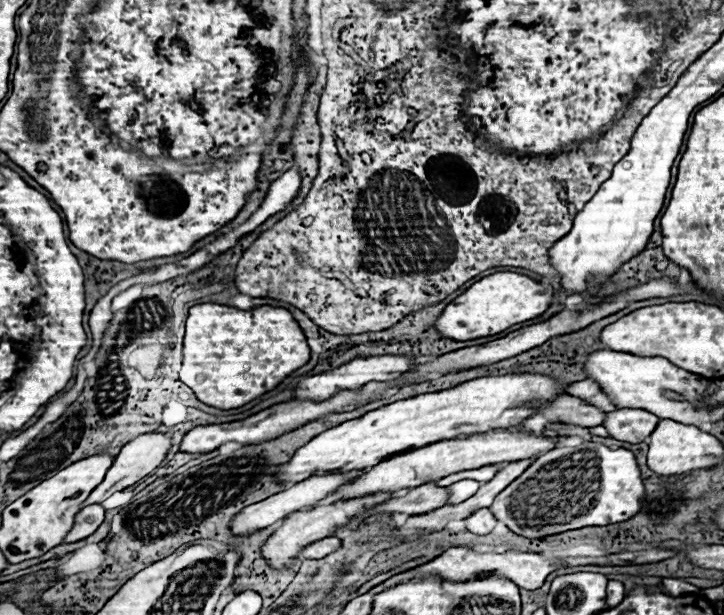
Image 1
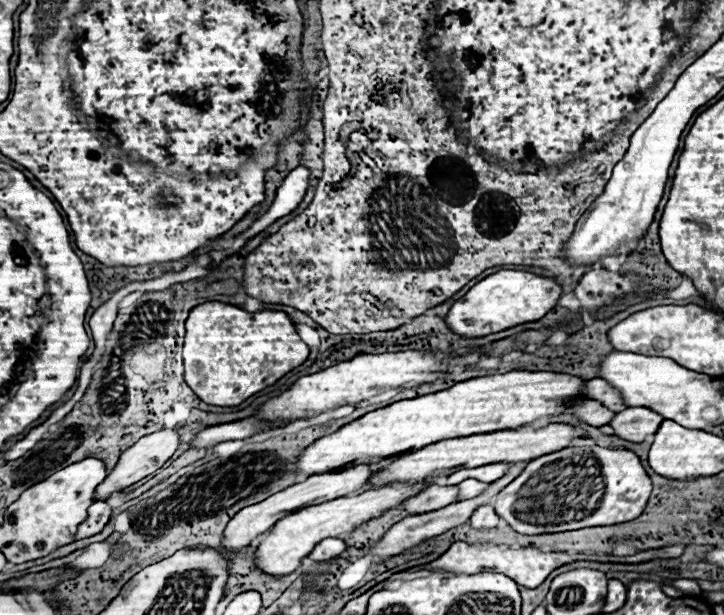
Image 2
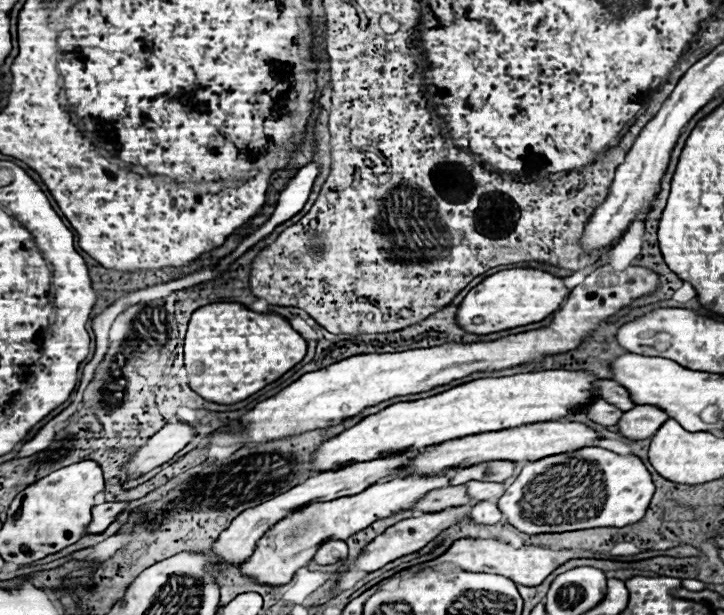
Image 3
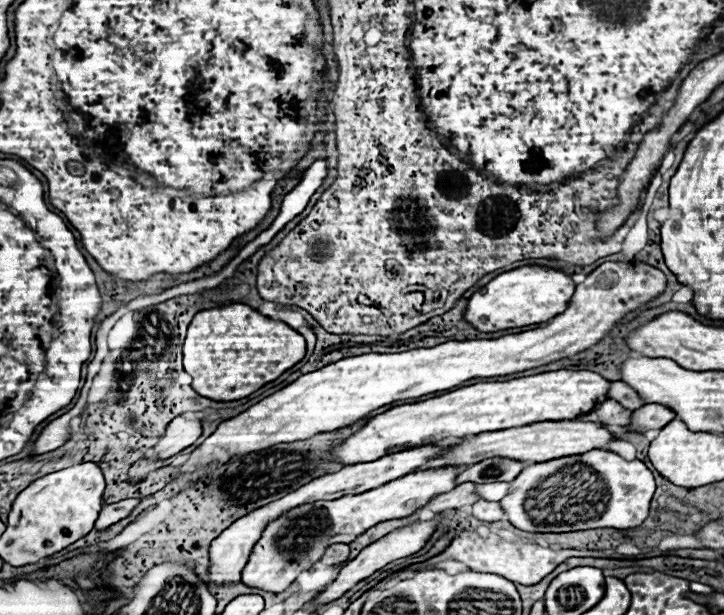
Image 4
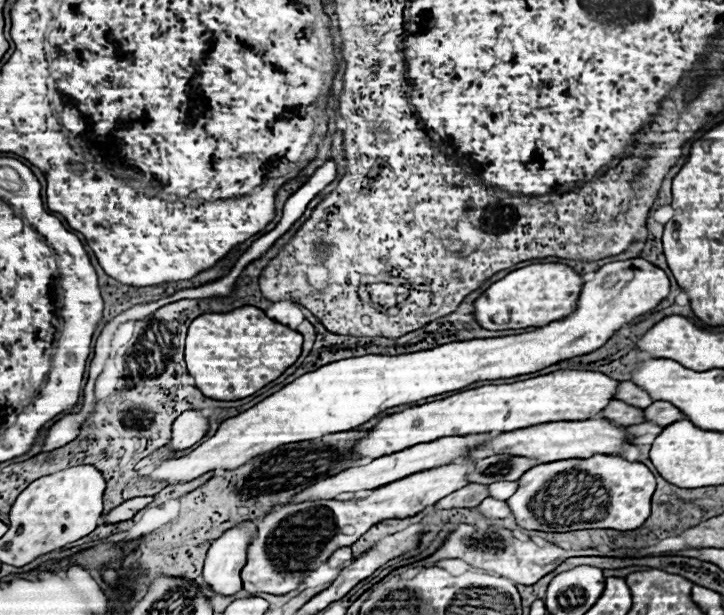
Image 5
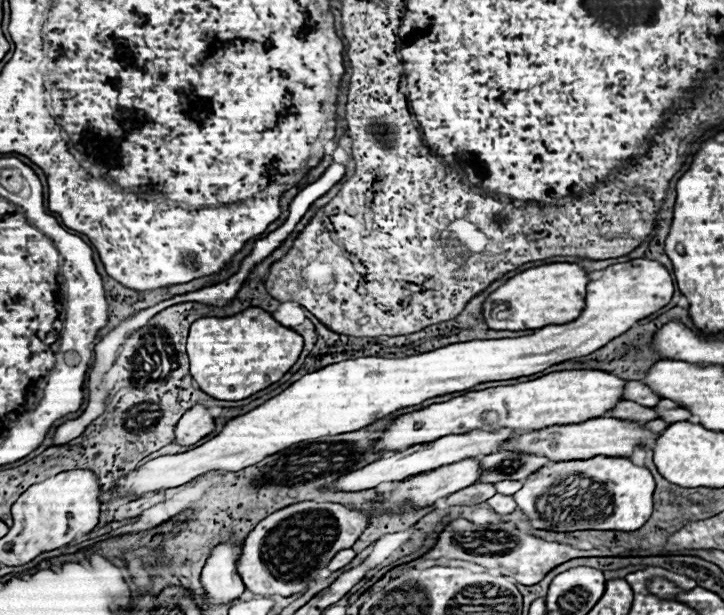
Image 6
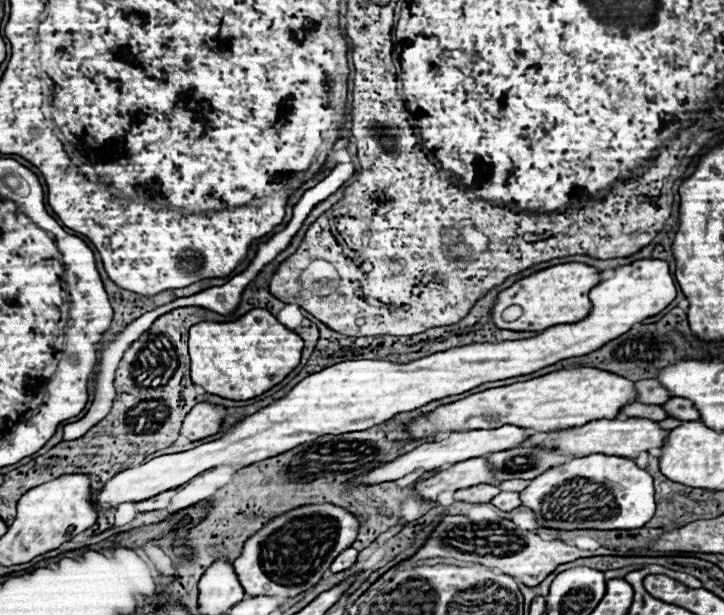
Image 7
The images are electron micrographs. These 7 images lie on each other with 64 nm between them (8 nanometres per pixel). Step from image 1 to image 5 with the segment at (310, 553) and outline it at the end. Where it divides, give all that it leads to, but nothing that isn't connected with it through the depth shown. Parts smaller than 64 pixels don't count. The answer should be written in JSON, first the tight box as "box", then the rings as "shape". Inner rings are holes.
{"box":[328,548,352,568],"shape":[[[340,548],[340,550],[336,550],[336,552],[328,558],[328,566],[336,568],[336,566],[348,562],[348,560],[352,560],[352,550],[350,550],[350,548]]]}

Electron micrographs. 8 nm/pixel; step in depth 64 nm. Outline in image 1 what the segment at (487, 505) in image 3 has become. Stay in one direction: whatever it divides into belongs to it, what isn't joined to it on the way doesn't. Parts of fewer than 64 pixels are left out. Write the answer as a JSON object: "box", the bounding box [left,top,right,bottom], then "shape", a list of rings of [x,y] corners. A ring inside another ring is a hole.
{"box":[464,508,496,534],"shape":[[[480,508],[480,510],[476,510],[470,518],[466,518],[464,520],[464,524],[466,524],[466,528],[470,530],[470,532],[474,532],[474,534],[488,534],[488,532],[492,532],[492,528],[496,526],[496,518],[494,518],[494,514],[490,512],[490,508]]]}

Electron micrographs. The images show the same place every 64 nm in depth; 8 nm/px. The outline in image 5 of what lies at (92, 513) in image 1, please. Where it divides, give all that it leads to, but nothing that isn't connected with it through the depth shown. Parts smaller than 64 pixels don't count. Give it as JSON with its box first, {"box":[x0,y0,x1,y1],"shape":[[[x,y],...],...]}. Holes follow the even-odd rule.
{"box":[104,496,154,524],"shape":[[[142,496],[142,498],[126,500],[124,504],[120,504],[118,508],[114,508],[114,510],[106,516],[104,524],[116,524],[116,522],[122,522],[122,520],[130,520],[130,518],[134,518],[134,514],[140,512],[142,508],[146,508],[152,500],[154,500],[154,496]]]}

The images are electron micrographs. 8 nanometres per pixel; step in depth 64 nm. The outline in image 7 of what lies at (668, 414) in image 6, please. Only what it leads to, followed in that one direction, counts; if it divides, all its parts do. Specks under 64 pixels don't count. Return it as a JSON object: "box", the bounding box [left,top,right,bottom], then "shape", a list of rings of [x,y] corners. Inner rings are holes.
{"box":[664,398,700,420],"shape":[[[672,398],[668,404],[664,404],[664,408],[668,410],[670,418],[676,420],[700,420],[700,412],[696,410],[696,406],[688,400],[688,398]]]}

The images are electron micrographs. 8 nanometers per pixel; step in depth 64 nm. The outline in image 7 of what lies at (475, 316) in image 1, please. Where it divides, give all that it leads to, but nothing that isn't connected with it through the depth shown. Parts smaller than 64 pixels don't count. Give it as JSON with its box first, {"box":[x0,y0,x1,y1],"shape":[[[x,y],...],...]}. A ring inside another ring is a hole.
{"box":[492,262,600,332],"shape":[[[568,262],[568,264],[558,264],[558,266],[550,266],[546,270],[534,272],[522,280],[518,280],[516,284],[512,284],[510,288],[506,288],[504,292],[498,294],[498,302],[494,306],[492,318],[494,324],[506,330],[520,330],[520,332],[542,332],[550,326],[558,326],[558,324],[568,324],[568,322],[578,322],[580,318],[584,318],[590,312],[590,298],[588,292],[592,290],[592,286],[600,284],[600,270],[588,264],[580,264],[580,262]],[[510,306],[520,306],[524,312],[518,320],[514,322],[506,322],[502,320],[502,312]]]}

